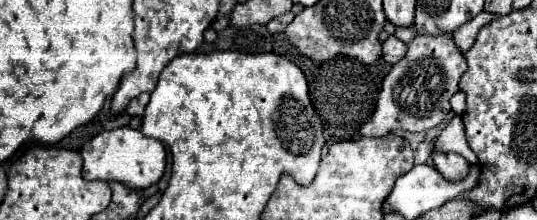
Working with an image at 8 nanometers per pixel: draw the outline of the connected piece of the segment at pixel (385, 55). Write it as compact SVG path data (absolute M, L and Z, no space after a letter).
M388 37L384 43L382 43L382 59L386 63L398 63L404 55L404 49L406 49L406 43L402 43L400 39L396 37Z

